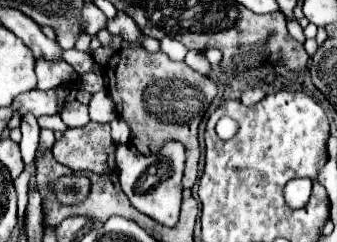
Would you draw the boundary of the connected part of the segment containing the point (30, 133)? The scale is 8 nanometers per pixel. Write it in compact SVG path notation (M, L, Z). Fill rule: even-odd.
M24 115L22 117L22 141L20 141L20 151L22 151L22 159L24 163L28 165L30 161L34 161L34 153L36 153L36 147L38 147L38 133L40 133L40 127L36 123L36 117L34 115Z

